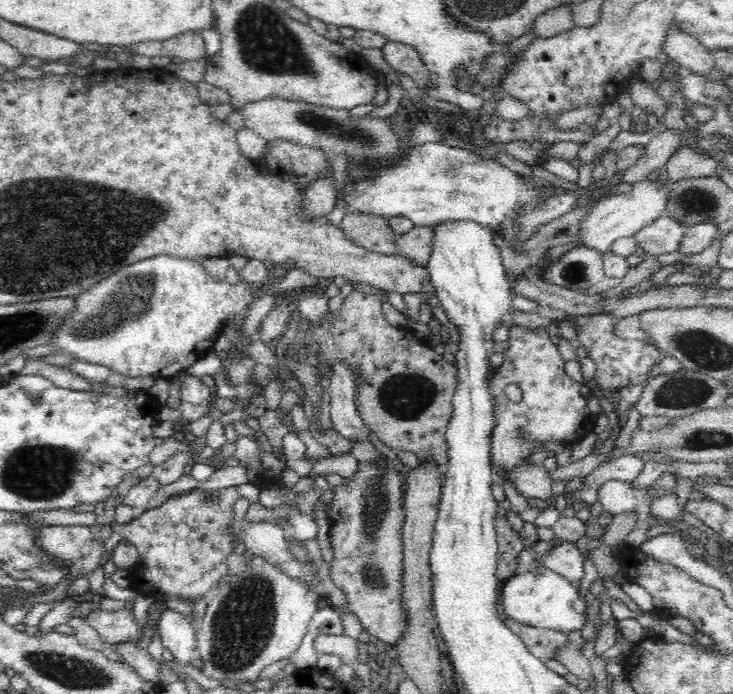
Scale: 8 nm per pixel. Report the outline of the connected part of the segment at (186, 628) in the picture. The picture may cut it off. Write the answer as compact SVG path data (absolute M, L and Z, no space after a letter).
M166 610L157 627L163 647L168 649L180 665L192 664L197 650L196 631L193 624L174 611Z

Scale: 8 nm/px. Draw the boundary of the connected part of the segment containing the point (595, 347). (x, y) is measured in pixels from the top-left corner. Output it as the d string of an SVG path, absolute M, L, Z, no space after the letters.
M602 312L590 316L588 324L582 330L577 331L577 339L587 350L587 356L595 362L597 369L594 379L601 390L619 390L630 384L645 385L648 373L661 357L656 346L635 339L622 339L614 335L614 326L617 323L620 324L621 320L622 318Z

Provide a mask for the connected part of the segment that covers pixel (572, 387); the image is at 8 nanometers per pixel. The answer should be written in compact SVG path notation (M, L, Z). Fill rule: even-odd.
M512 326L506 330L509 348L504 351L504 362L494 370L489 382L490 395L494 399L493 418L495 425L491 432L491 464L493 472L504 480L509 480L507 474L517 466L528 463L528 457L534 451L540 450L544 443L562 442L582 437L596 428L598 415L588 410L588 399L580 395L581 384L572 379L564 371L565 360L560 356L560 350L552 342L546 328L528 330L521 326ZM508 384L517 384L522 391L522 400L515 404L508 399L504 388Z

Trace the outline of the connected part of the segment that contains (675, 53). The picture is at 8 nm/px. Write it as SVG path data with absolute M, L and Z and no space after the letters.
M672 27L665 36L663 52L670 60L702 76L714 68L714 55L696 37L690 33Z

